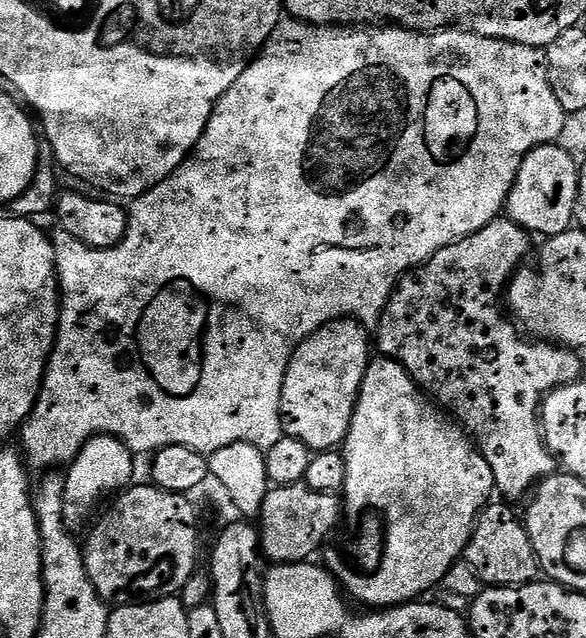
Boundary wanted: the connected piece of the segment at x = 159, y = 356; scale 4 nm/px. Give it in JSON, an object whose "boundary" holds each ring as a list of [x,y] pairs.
{"boundary":[[[283,19],[275,27],[275,31],[267,39],[267,43],[261,48],[260,54],[249,62],[248,67],[231,83],[231,87],[218,99],[211,111],[211,119],[207,119],[207,127],[194,147],[176,171],[167,179],[163,179],[155,187],[151,187],[141,197],[132,198],[128,206],[129,230],[123,240],[110,249],[92,249],[79,239],[75,239],[70,233],[57,231],[52,234],[51,240],[55,259],[57,260],[57,288],[61,302],[61,314],[57,320],[57,336],[53,338],[53,351],[49,354],[49,363],[45,366],[45,378],[41,380],[41,390],[37,396],[37,402],[25,424],[19,430],[21,437],[20,448],[27,458],[30,466],[38,465],[41,471],[49,471],[54,467],[68,467],[79,455],[79,451],[92,437],[118,437],[123,444],[135,455],[141,453],[156,454],[162,449],[169,449],[178,445],[184,449],[190,449],[202,455],[208,455],[219,451],[223,447],[231,447],[231,443],[246,441],[252,445],[258,445],[263,451],[268,451],[279,443],[283,436],[281,432],[281,392],[287,375],[287,367],[293,358],[293,350],[302,345],[315,331],[322,329],[329,321],[340,321],[352,319],[358,323],[376,322],[385,310],[389,297],[393,294],[399,278],[408,273],[410,269],[417,268],[435,251],[447,247],[451,243],[461,241],[464,237],[470,237],[475,231],[483,231],[487,223],[497,220],[502,216],[506,208],[506,201],[516,181],[517,172],[524,161],[526,153],[531,152],[541,145],[552,145],[560,139],[563,131],[564,119],[566,117],[563,107],[559,107],[559,99],[555,99],[555,91],[551,91],[549,82],[549,64],[545,49],[536,49],[526,45],[516,45],[513,41],[496,41],[493,37],[480,37],[474,33],[464,32],[456,27],[452,29],[439,29],[435,33],[416,33],[413,29],[400,27],[342,27],[339,25],[308,25],[305,21],[296,19]]]}

